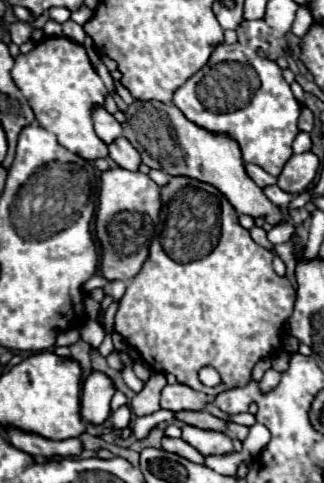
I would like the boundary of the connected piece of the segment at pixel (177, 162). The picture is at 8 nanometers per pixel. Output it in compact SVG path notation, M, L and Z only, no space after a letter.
M134 101L126 111L126 133L124 137L138 149L142 161L150 169L160 169L172 177L184 175L196 181L210 183L216 187L228 203L244 215L264 217L266 223L278 225L288 221L290 215L276 207L262 189L246 175L240 149L234 139L226 135L210 133L184 117L184 113L174 105L164 105L160 101Z

